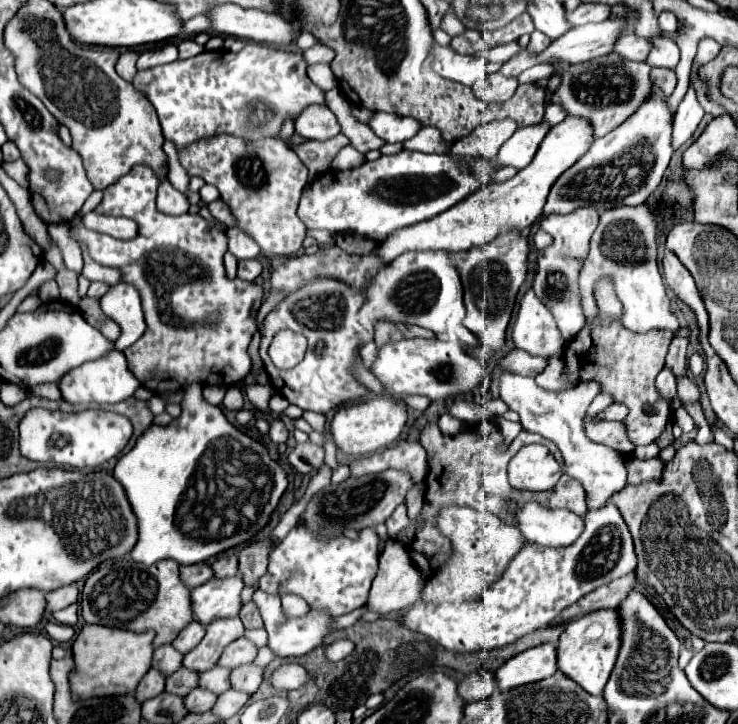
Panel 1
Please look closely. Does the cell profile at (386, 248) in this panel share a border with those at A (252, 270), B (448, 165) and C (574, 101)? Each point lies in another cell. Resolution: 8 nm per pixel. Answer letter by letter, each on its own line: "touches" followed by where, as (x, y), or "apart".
A: apart
B: touches (436, 214)
C: touches (585, 118)

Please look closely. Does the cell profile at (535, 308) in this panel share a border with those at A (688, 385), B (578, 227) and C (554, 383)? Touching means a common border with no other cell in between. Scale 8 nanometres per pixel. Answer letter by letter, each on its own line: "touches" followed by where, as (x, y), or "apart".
A: apart
B: touches (551, 314)
C: touches (555, 354)

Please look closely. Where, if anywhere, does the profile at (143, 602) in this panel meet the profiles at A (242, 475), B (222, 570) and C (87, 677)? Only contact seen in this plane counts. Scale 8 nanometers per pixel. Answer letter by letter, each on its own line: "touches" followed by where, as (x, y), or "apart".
A: touches (155, 563)
B: apart
C: touches (127, 630)

